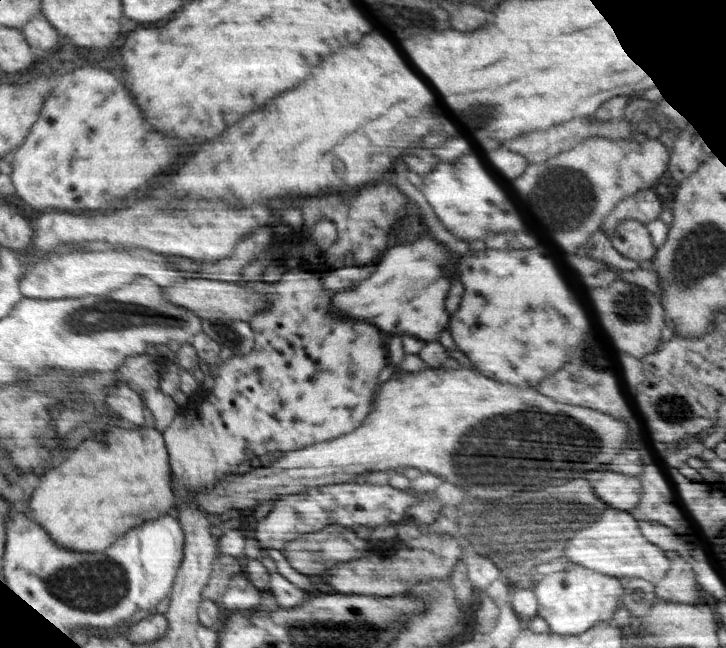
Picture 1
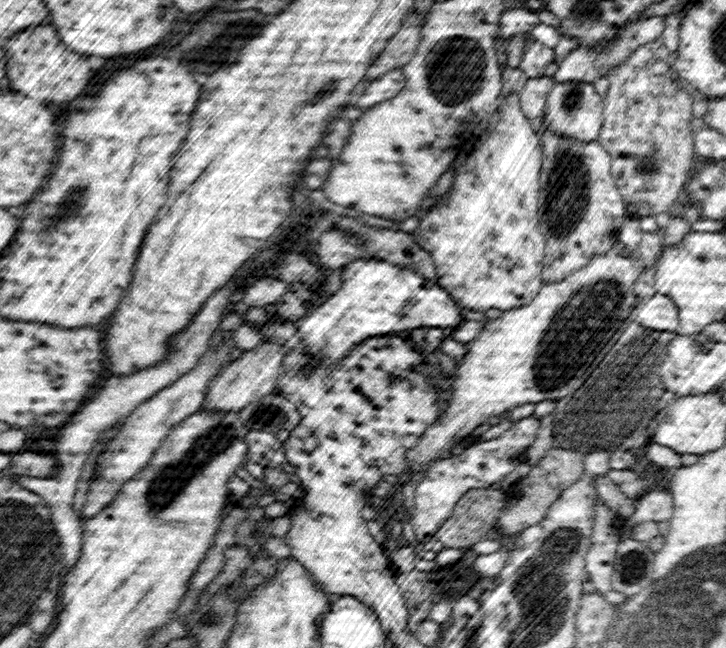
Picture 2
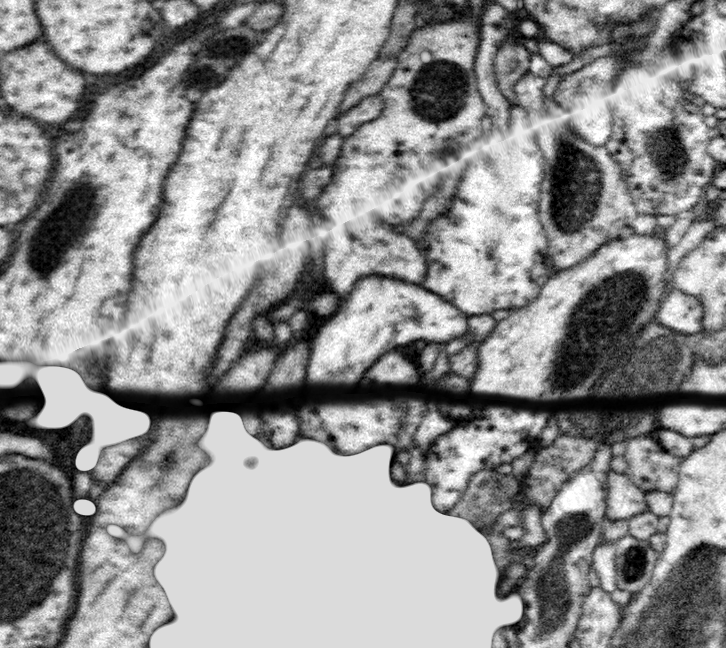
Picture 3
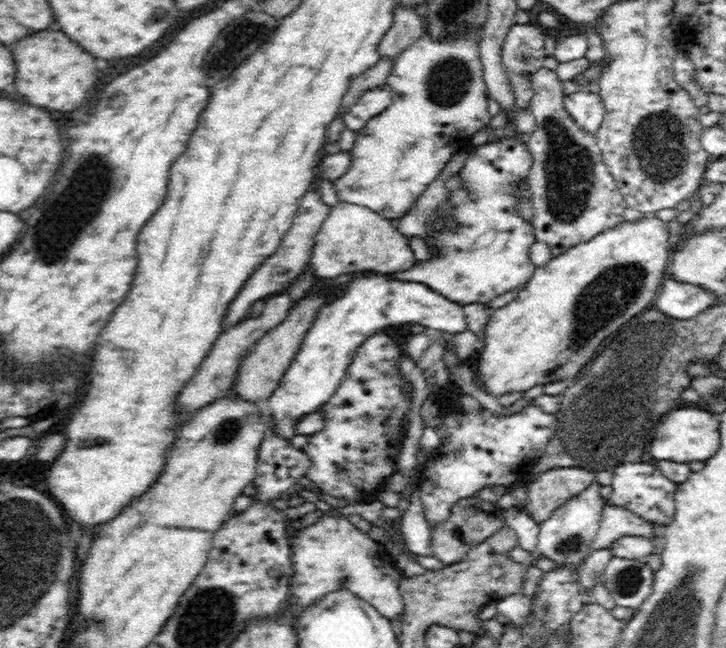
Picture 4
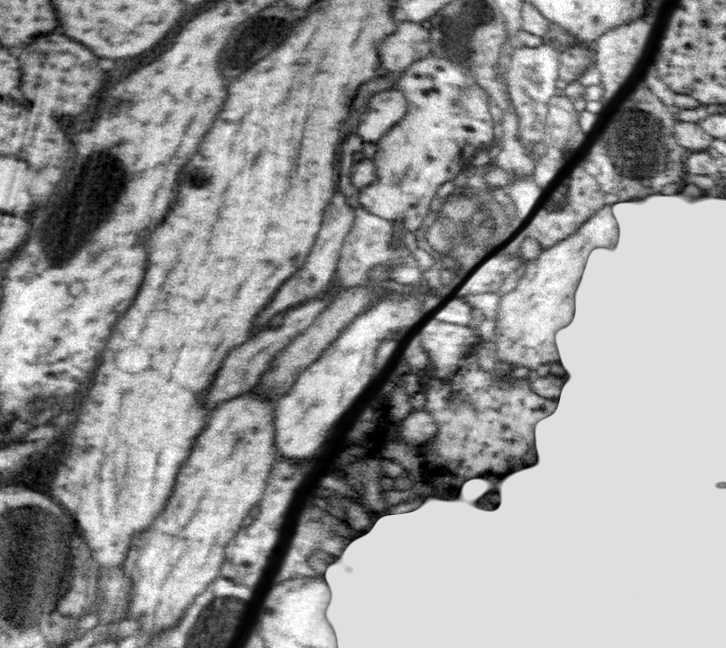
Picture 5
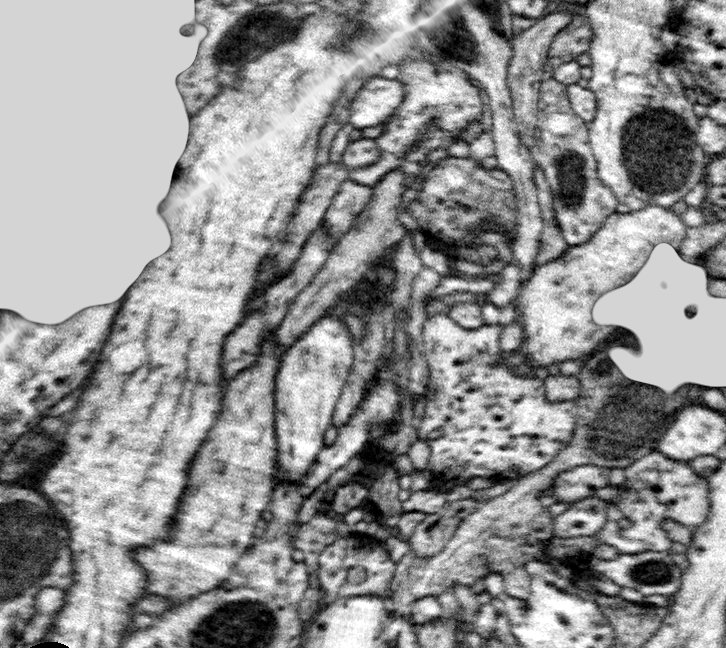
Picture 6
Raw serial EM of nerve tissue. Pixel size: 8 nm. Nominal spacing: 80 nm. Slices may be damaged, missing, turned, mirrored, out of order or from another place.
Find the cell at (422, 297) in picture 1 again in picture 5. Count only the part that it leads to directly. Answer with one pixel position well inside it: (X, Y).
(327, 389)

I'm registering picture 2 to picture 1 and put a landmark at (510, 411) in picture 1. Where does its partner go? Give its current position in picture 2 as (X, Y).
(542, 321)

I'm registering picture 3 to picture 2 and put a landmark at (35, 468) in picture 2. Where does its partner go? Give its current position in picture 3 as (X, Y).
(46, 435)

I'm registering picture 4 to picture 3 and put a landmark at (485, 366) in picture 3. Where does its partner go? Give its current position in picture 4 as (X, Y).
(477, 351)

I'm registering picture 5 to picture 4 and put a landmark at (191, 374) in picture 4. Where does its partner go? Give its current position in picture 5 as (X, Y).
(197, 382)

